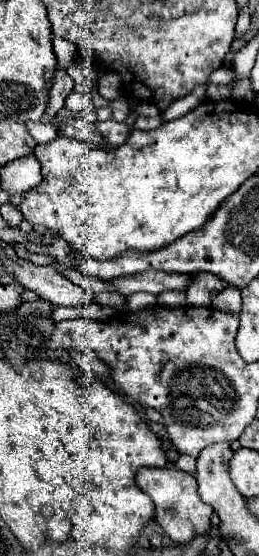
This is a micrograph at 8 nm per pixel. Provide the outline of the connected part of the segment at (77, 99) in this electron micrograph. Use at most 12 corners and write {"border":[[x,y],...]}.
{"border":[[71,92],[65,108],[71,112],[91,112],[93,100],[89,94]]}

